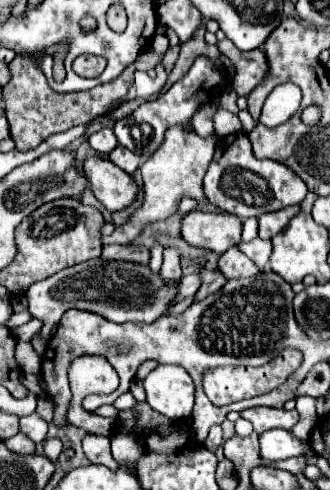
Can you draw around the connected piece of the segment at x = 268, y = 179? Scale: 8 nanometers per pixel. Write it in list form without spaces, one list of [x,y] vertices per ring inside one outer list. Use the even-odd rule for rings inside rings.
[[[232,133],[216,143],[214,159],[204,177],[204,193],[208,201],[222,211],[238,215],[240,219],[248,219],[302,203],[308,187],[294,171],[288,171],[288,167],[284,167],[282,163],[276,163],[272,159],[256,159],[252,155],[248,135]]]

